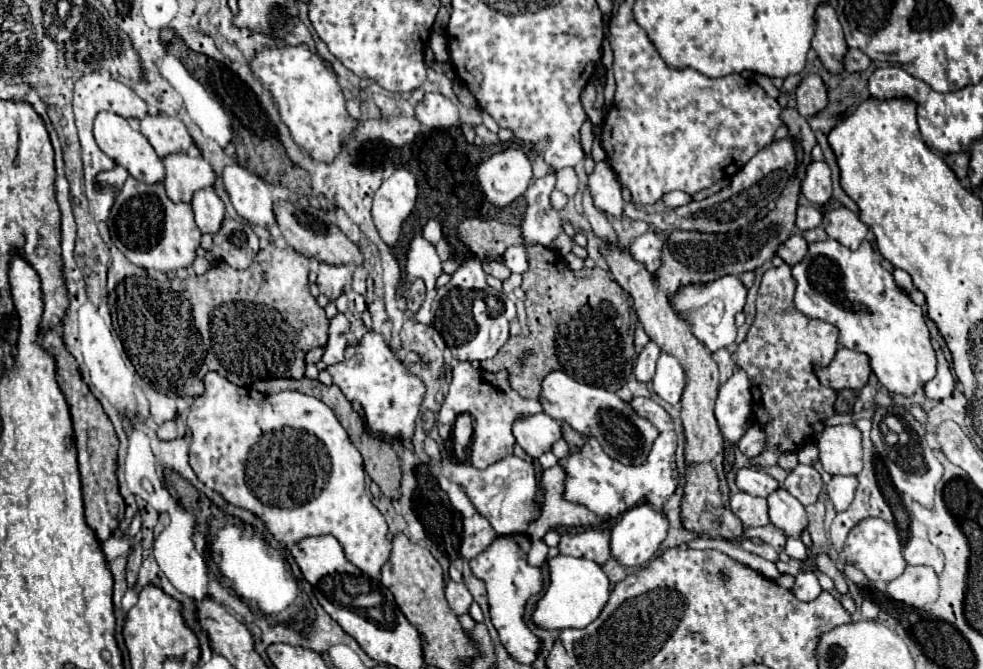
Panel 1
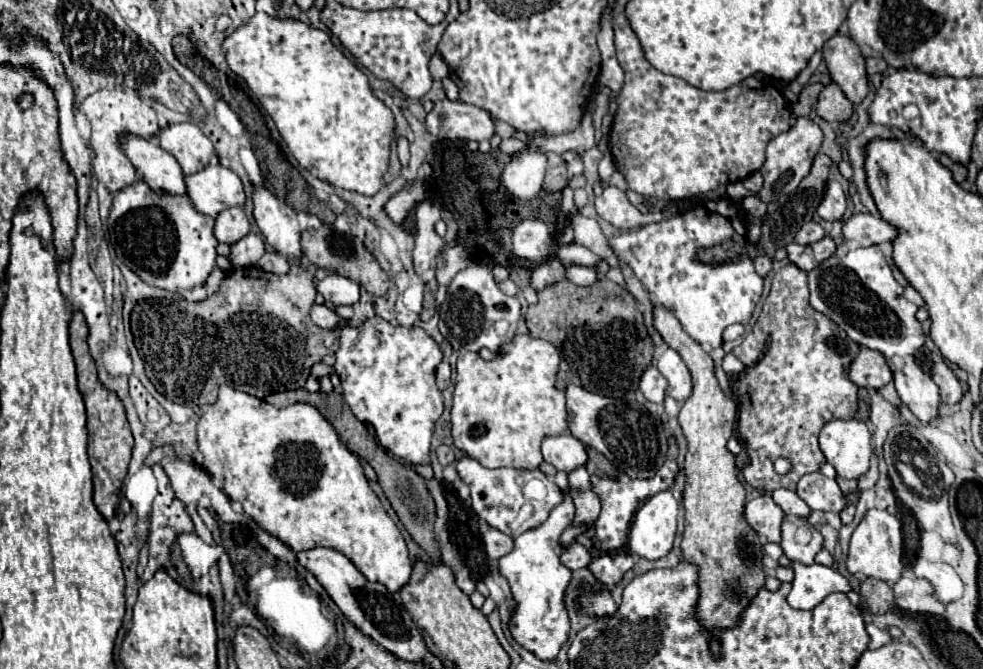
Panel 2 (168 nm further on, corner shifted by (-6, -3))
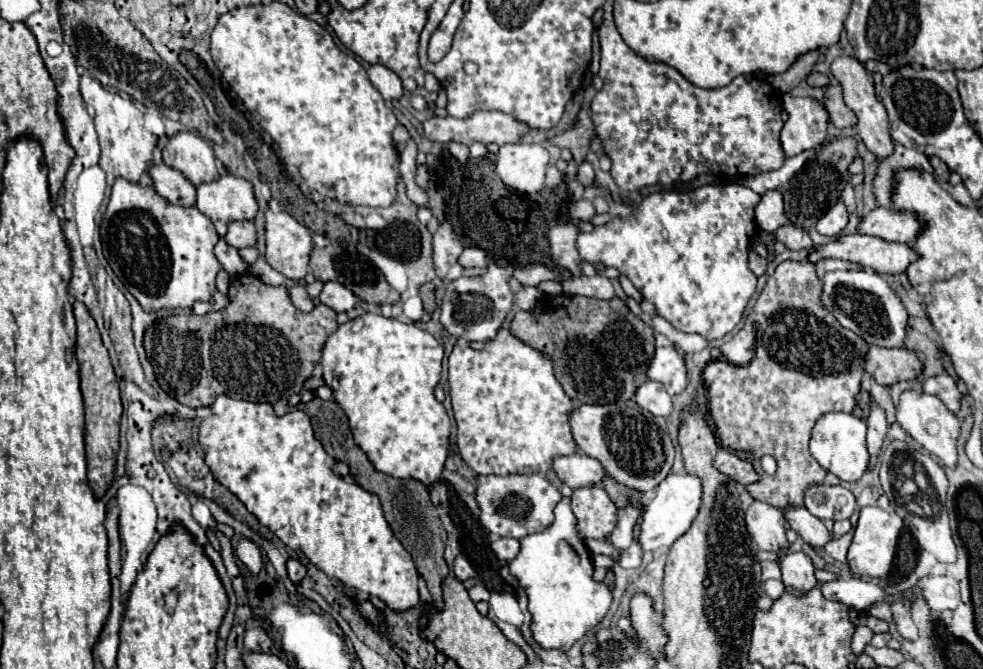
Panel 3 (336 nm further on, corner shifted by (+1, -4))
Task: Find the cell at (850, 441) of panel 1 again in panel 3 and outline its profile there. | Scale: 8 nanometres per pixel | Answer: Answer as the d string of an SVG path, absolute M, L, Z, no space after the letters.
M828 412L818 418L812 438L810 438L810 454L814 460L828 472L836 474L844 482L856 482L868 470L870 454L866 448L866 422L846 414L846 412Z

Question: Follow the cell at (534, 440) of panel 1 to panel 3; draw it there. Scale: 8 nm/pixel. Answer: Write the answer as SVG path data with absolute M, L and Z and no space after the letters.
M582 452L556 458L552 468L556 470L558 478L564 484L568 484L572 490L586 488L586 486L600 486L602 480L608 476L598 460L592 460Z

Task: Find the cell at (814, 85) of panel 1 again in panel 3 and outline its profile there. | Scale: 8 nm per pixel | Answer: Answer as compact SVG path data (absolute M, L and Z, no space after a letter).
M830 84L828 90L826 90L826 96L824 96L824 106L828 108L828 114L830 114L830 122L836 126L836 128L852 128L856 126L858 118L856 114L844 104L842 100L842 86L840 84Z

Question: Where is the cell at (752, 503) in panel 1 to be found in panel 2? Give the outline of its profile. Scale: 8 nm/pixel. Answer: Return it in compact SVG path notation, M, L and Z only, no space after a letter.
M761 495L757 499L747 501L743 517L747 525L753 527L767 541L773 541L773 543L781 541L783 511L779 505L775 505L775 501L769 495Z

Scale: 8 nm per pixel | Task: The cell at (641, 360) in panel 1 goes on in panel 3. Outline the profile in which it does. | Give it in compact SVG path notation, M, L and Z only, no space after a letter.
M654 380L644 382L638 392L636 392L636 404L650 412L652 416L670 416L672 414L672 398L666 392L666 388L662 384L656 384Z

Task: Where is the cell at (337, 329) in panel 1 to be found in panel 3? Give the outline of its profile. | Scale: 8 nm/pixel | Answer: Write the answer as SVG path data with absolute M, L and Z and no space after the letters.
M292 284L288 288L288 294L290 294L290 300L292 300L292 304L296 308L300 308L302 312L310 312L312 310L312 300L308 298L304 284Z

